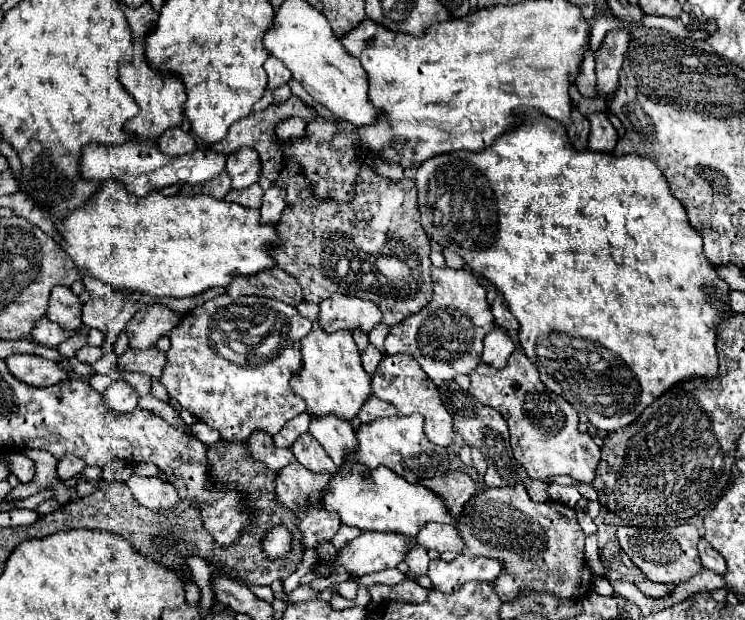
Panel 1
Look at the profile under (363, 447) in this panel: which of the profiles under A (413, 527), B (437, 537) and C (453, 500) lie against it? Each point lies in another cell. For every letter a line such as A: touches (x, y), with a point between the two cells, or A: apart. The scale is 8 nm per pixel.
A: touches (386, 468)
B: apart
C: touches (435, 476)

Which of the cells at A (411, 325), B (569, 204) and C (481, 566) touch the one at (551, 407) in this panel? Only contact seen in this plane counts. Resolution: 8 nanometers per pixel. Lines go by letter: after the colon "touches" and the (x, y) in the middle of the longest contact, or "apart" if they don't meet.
A: touches (474, 368)
B: touches (544, 383)
C: apart

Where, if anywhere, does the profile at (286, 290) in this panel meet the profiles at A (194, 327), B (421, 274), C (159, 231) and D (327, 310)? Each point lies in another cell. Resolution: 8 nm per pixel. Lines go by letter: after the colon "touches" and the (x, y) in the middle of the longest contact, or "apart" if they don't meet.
A: touches (264, 296)
B: touches (294, 278)
C: touches (251, 276)
D: apart

